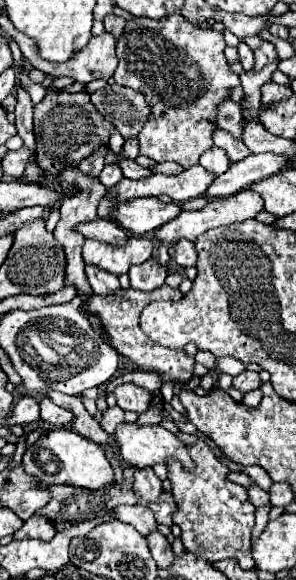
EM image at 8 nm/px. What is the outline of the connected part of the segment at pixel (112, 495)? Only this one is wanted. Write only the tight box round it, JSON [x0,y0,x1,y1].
[36,467,144,531]

